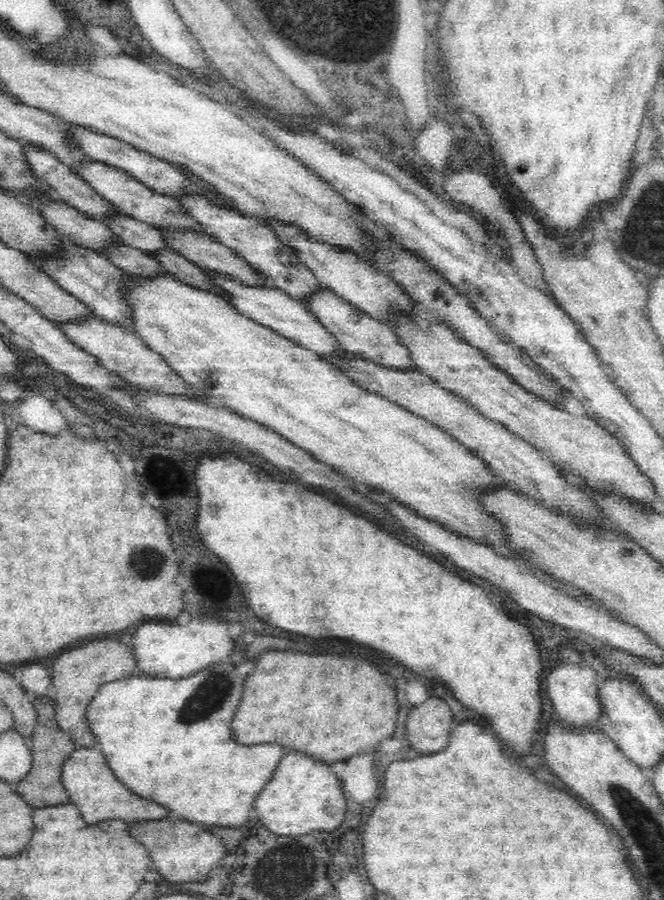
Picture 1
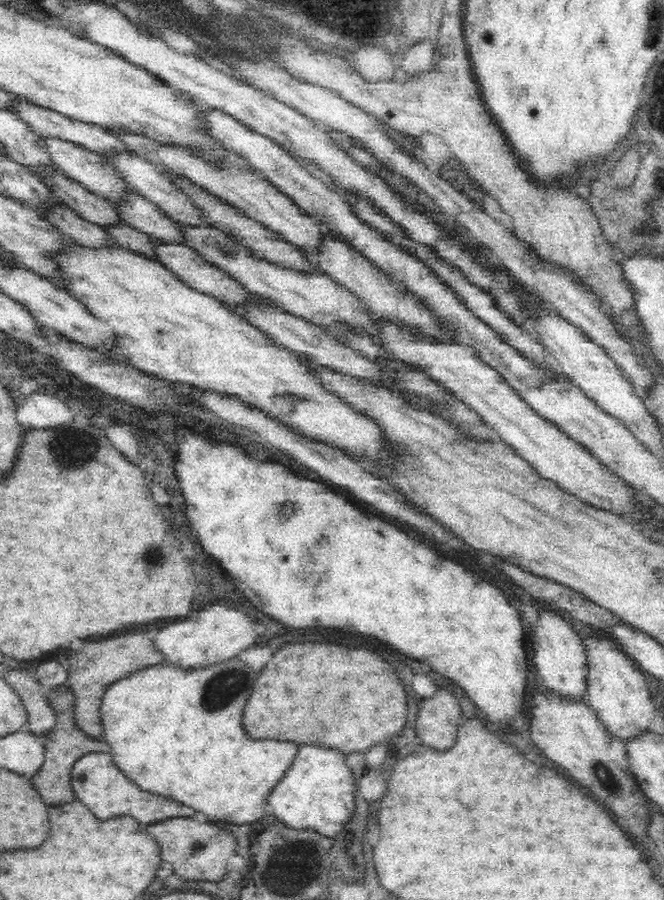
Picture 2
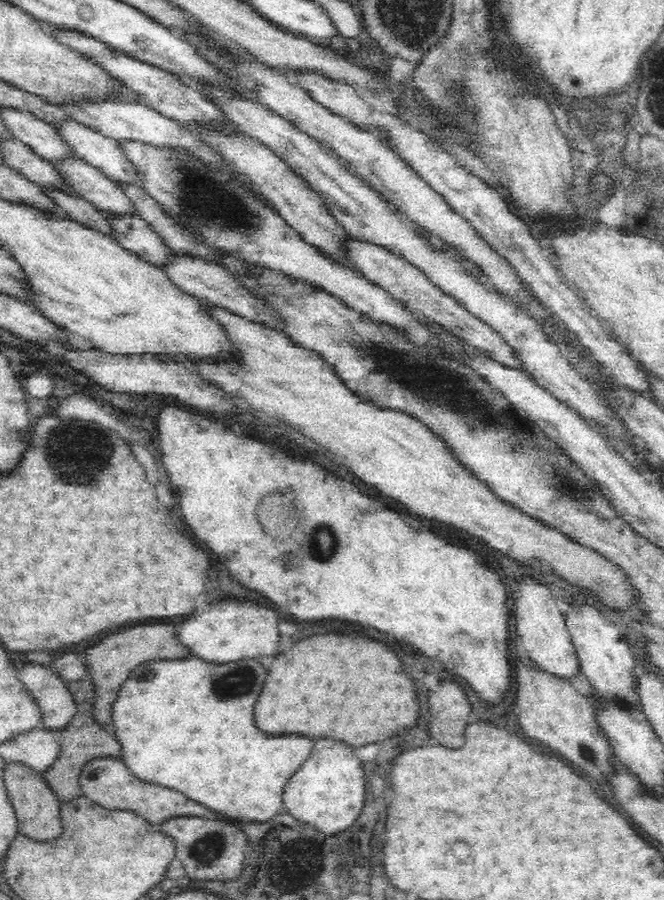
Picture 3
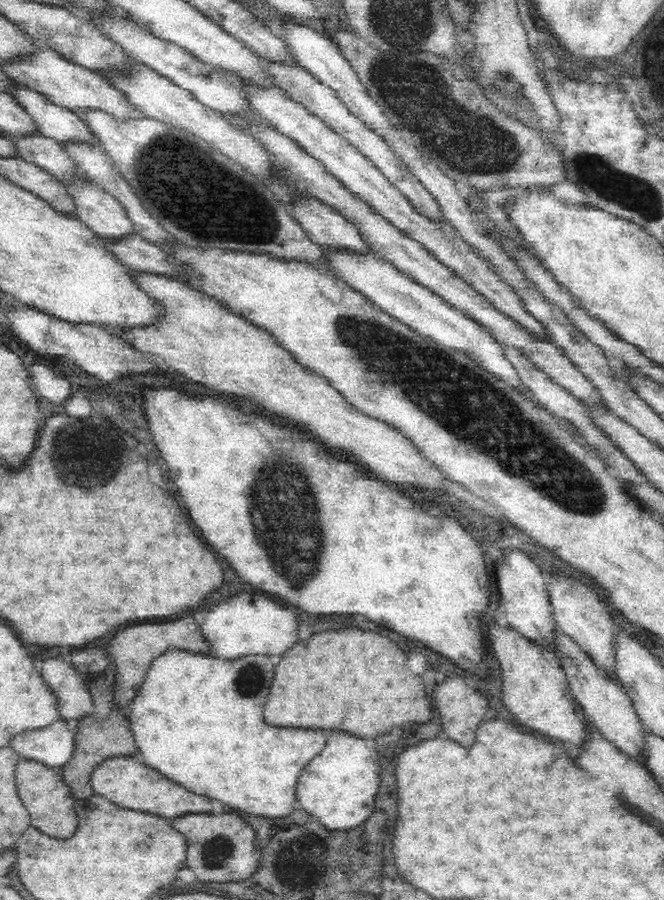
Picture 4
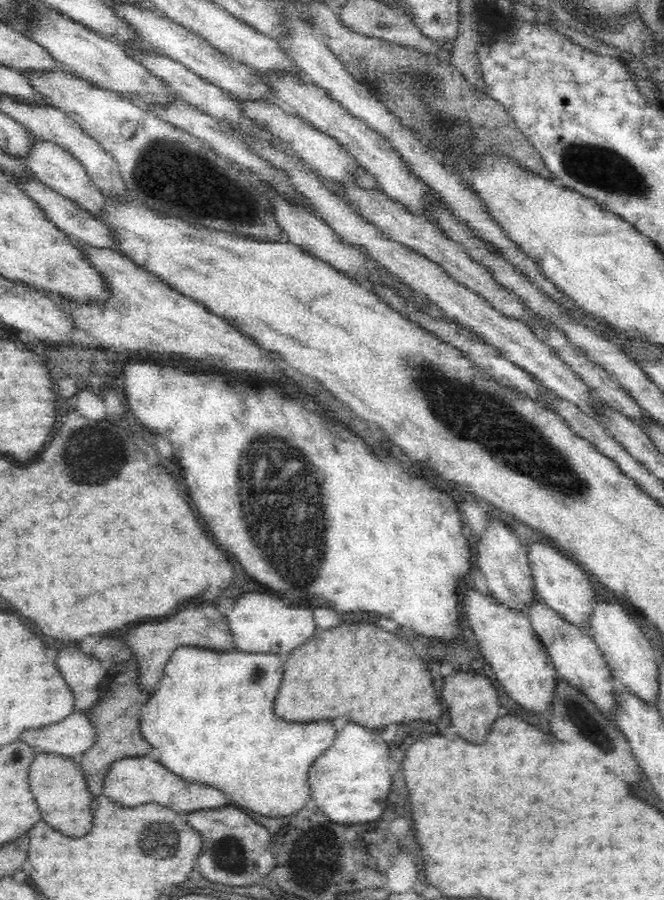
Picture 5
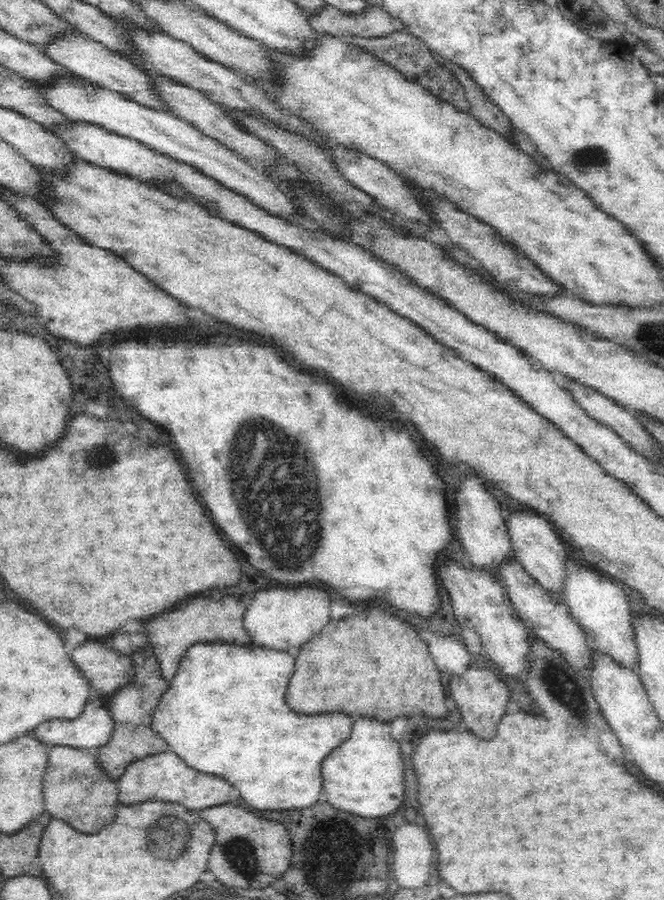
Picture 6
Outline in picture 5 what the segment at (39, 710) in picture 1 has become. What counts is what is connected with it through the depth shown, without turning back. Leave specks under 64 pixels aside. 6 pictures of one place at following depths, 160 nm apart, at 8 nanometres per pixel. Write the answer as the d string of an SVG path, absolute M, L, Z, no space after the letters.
M134 657L126 658L119 664L108 667L106 677L99 685L100 695L97 697L96 704L93 709L85 713L92 729L92 744L90 748L79 753L75 761L84 779L84 787L92 797L102 794L102 774L110 762L126 756L144 757L151 754L150 745L140 737L136 717L138 708L147 694L136 691L134 674L136 674Z

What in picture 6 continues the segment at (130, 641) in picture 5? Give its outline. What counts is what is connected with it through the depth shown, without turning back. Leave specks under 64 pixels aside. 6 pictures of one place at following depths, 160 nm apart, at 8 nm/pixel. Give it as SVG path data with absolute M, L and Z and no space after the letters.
M222 596L220 600L200 598L182 610L162 614L156 620L148 622L144 626L142 634L146 637L145 646L150 647L150 651L154 655L160 680L166 682L171 680L174 670L178 666L178 658L184 654L186 647L190 647L195 642L248 645L250 637L242 630L242 619L240 619L242 612L244 612L244 608L232 596Z

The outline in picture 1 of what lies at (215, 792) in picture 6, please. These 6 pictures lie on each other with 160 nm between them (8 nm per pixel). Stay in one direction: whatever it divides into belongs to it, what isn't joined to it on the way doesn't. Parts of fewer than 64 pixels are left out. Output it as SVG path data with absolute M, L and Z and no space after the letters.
M96 747L75 748L60 765L60 783L66 791L69 802L74 803L86 824L94 824L104 819L120 819L130 824L142 820L156 821L167 817L166 809L150 800L146 804L142 798L128 792L126 787L114 778L104 761L104 755Z

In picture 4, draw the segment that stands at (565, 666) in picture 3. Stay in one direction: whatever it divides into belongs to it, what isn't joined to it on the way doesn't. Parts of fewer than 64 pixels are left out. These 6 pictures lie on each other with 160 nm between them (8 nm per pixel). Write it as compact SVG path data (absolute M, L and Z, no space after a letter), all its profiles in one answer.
M519 550L506 552L503 560L496 564L497 584L500 591L500 608L506 613L510 628L526 638L538 649L558 657L557 634L559 624L555 619L552 598L544 585L540 569L526 554Z

